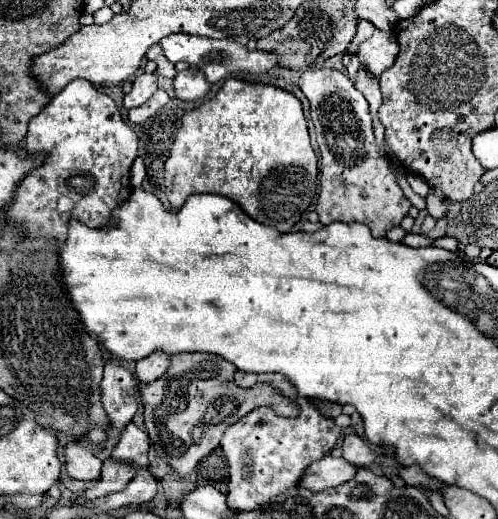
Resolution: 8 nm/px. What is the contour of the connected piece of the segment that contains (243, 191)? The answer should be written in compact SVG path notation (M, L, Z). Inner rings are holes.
M227 79L211 101L183 115L183 125L165 163L165 187L173 209L181 209L189 195L217 193L235 201L255 221L275 227L279 233L291 231L309 209L317 189L317 157L309 143L299 99L273 85Z

